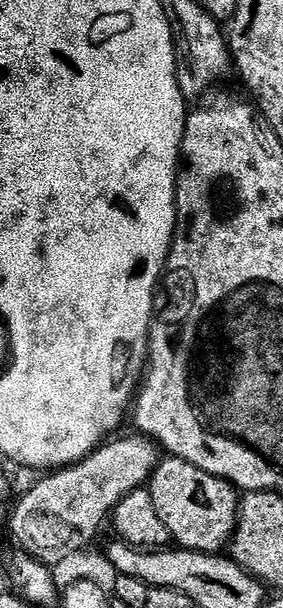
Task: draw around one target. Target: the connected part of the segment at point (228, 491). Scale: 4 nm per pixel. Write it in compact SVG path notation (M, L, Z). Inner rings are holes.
M179 458L161 459L146 483L146 491L158 518L166 525L169 537L191 552L220 554L229 547L236 532L240 496L228 480L218 478Z

